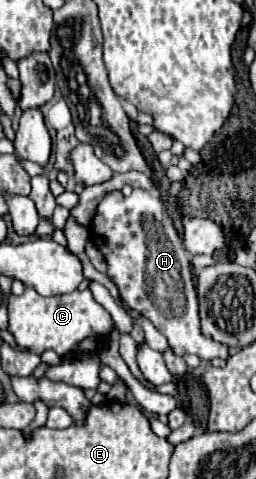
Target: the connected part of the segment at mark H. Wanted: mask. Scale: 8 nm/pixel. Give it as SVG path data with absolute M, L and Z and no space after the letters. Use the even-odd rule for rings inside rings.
M133 190L129 198L113 192L99 202L91 230L93 242L109 264L107 276L119 288L121 298L153 322L177 356L197 354L205 362L229 356L227 346L203 336L199 330L189 256L159 196L147 190Z

